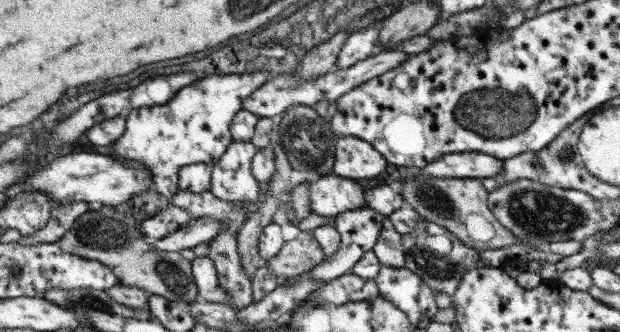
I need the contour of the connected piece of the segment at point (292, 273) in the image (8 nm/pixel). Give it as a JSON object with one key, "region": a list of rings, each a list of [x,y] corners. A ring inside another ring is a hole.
{"region":[[[302,231],[295,238],[285,241],[279,252],[265,266],[276,277],[295,277],[313,268],[325,258],[311,232]]]}

